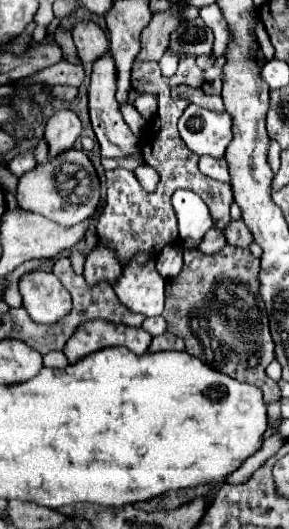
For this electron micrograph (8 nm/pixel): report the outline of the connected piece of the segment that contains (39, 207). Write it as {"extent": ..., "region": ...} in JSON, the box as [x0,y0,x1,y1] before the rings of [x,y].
{"extent":[16,149,100,227],"region":[[[66,149],[52,157],[48,163],[36,165],[32,171],[26,171],[18,181],[16,199],[24,211],[44,215],[46,219],[62,227],[72,227],[86,221],[96,211],[100,201],[100,181],[94,165],[84,151]]]}

